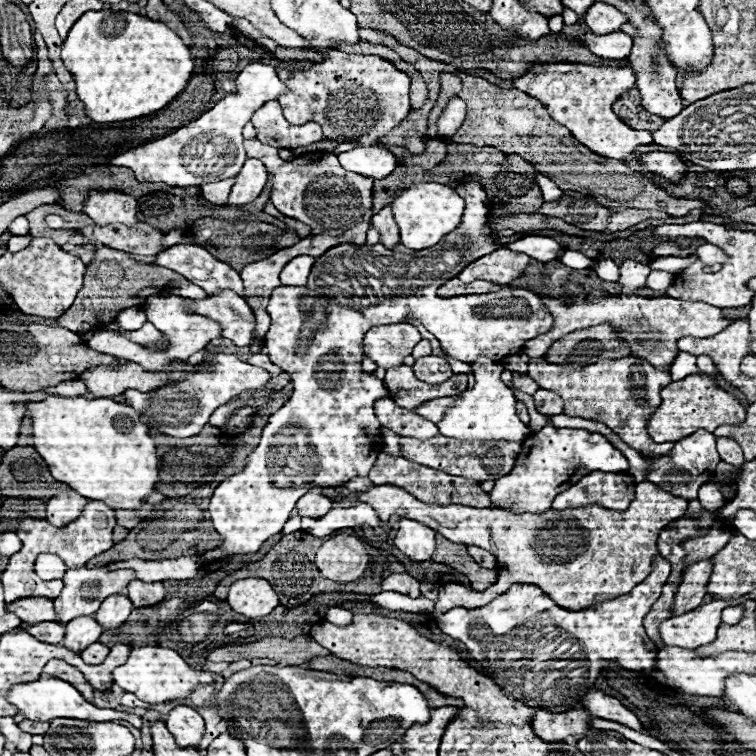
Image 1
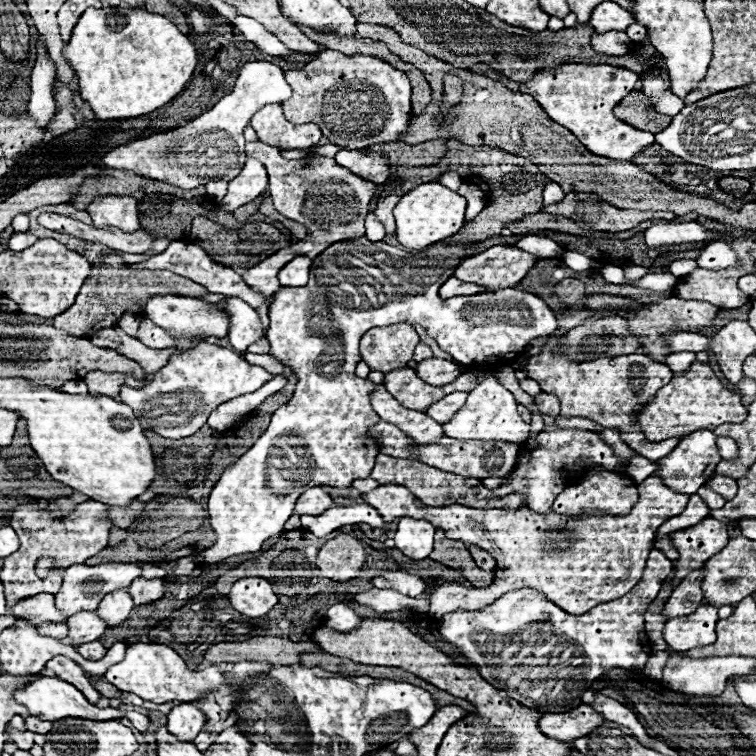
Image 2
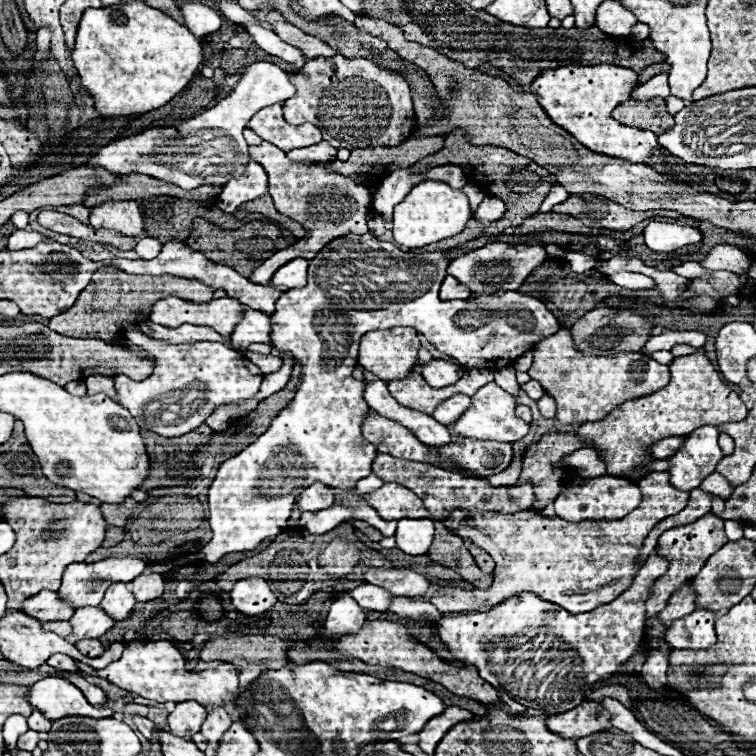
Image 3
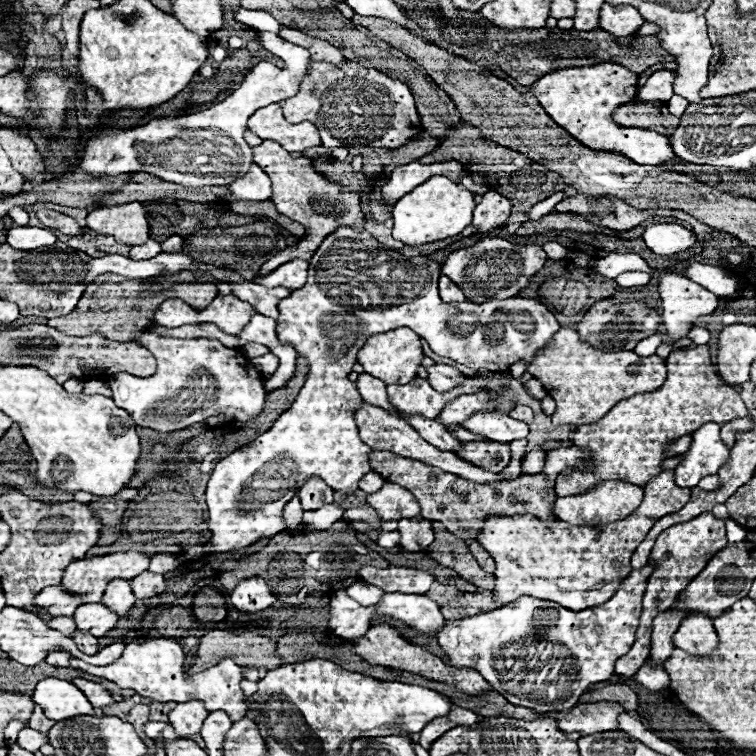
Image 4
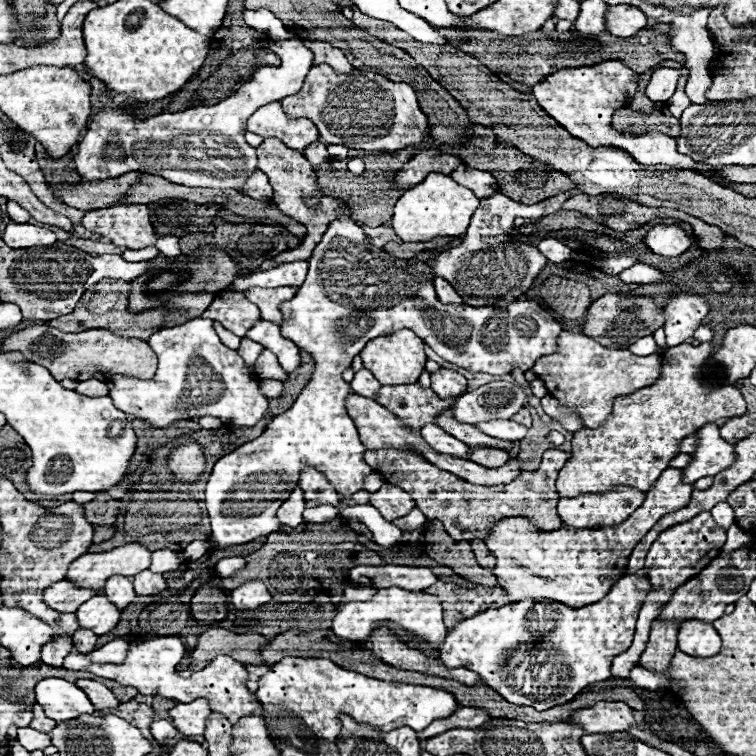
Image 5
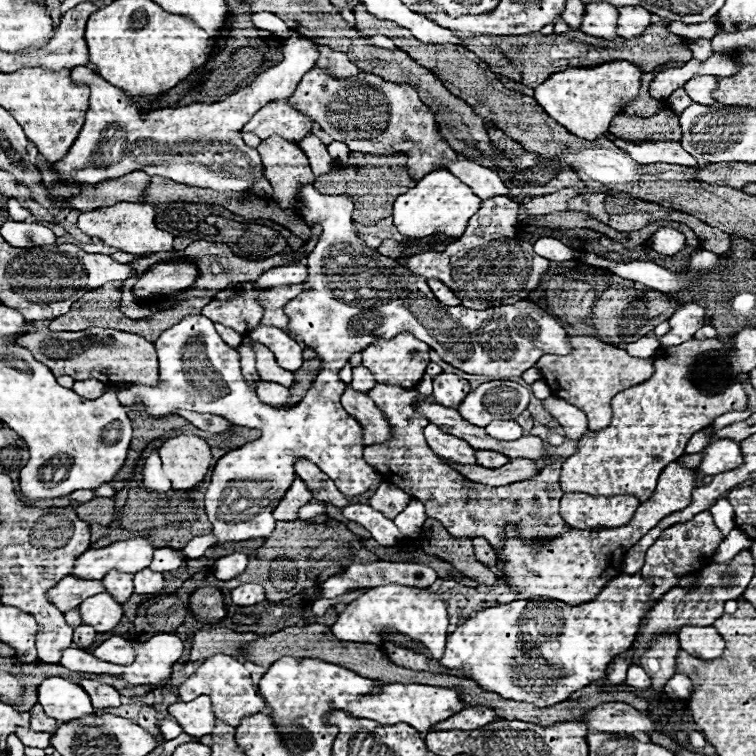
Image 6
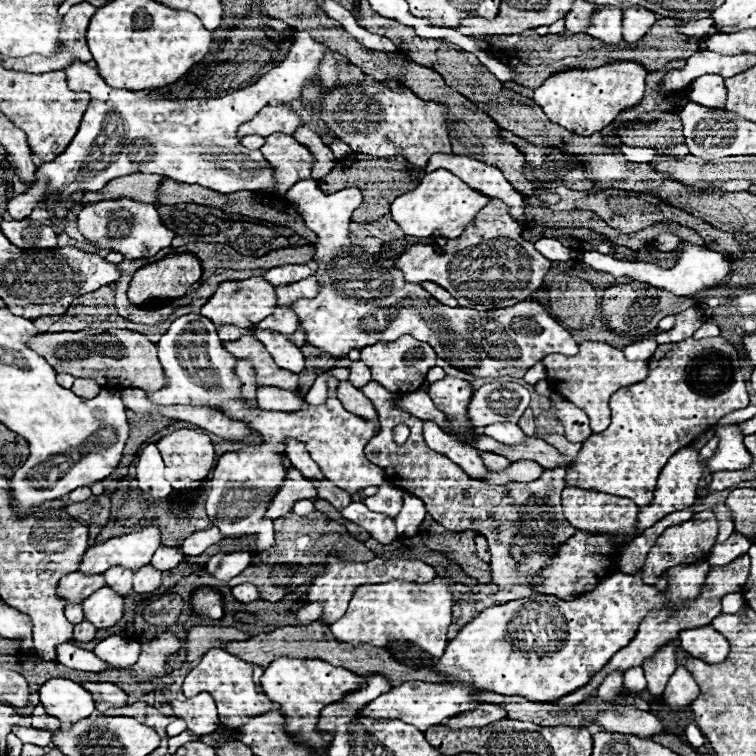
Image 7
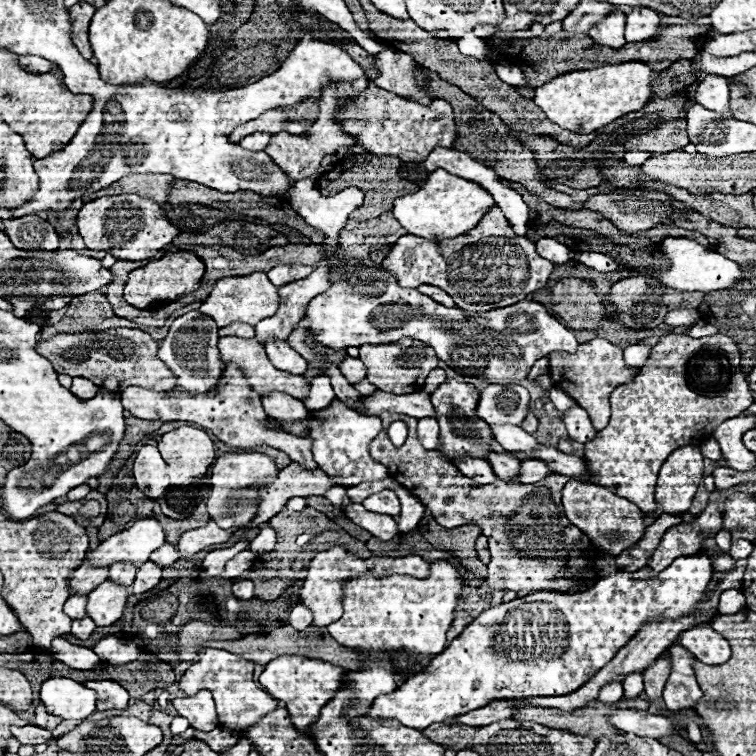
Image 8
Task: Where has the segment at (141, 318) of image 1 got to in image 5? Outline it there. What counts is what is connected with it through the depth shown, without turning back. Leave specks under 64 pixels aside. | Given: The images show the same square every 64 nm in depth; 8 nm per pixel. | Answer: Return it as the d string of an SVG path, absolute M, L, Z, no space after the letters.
M194 318L176 328L162 328L148 340L150 348L158 354L158 370L152 380L134 380L128 376L114 376L108 382L110 396L114 406L126 414L132 414L138 420L152 424L154 428L166 428L166 424L174 424L180 420L196 420L196 416L214 416L224 423L237 427L252 427L260 418L266 416L268 400L262 395L256 376L244 366L244 360L236 350L226 348L216 336L212 322Z

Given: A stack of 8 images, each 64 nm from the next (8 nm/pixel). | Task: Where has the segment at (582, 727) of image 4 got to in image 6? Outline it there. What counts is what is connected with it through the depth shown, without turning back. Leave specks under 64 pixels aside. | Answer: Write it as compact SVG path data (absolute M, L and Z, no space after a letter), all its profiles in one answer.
M606 702L588 710L582 716L582 722L588 724L592 732L654 732L654 722L648 716L642 716L636 708L622 702Z

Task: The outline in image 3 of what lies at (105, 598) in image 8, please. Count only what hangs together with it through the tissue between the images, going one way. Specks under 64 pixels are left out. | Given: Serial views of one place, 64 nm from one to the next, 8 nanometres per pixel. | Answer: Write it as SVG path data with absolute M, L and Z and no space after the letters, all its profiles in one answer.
M78 608L68 622L72 624L72 634L76 634L72 636L74 640L100 638L106 630L114 626L112 618L106 616L100 608Z

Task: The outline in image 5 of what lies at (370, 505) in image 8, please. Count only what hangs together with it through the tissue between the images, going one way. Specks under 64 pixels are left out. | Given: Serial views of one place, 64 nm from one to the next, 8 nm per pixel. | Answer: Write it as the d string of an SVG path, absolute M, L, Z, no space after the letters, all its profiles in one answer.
M384 484L378 492L370 496L370 504L380 510L380 514L386 520L396 520L406 516L412 508L416 508L412 496L408 492L402 492L402 488L394 484Z

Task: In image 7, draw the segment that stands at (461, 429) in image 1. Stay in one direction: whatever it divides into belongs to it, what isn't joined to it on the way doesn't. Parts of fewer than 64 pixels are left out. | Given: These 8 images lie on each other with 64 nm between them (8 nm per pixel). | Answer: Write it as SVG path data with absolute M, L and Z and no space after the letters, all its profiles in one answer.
M496 422L496 424L490 424L490 426L484 428L484 434L494 438L494 440L498 440L498 442L502 442L502 444L508 444L508 446L510 444L520 444L526 438L526 434L514 422Z

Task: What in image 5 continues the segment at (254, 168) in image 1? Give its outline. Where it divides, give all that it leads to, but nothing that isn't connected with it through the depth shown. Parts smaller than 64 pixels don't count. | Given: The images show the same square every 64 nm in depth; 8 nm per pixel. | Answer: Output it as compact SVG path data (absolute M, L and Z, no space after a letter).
M256 170L242 188L238 188L244 196L250 196L254 200L268 200L272 196L272 186L268 182L268 176L262 170Z

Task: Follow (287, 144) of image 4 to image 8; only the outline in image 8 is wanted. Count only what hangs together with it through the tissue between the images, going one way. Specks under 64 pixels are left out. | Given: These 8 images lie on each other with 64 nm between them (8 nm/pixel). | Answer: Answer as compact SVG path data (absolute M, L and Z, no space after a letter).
M274 108L274 110L266 110L262 116L258 116L256 120L250 120L242 126L238 126L232 134L230 140L240 142L244 136L250 136L254 132L266 132L266 134L278 134L286 130L286 122L290 122L290 118L286 116L286 112L282 108Z

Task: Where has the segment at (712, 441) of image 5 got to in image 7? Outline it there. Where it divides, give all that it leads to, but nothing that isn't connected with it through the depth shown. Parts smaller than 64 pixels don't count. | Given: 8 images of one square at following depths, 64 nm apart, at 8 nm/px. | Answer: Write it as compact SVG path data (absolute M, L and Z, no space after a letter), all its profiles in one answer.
M738 424L722 426L716 430L716 434L720 436L720 444L718 444L714 456L706 460L706 466L710 472L738 470L738 468L750 466L752 460L742 444L742 434L738 432Z

